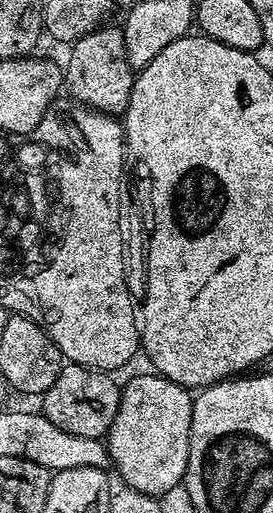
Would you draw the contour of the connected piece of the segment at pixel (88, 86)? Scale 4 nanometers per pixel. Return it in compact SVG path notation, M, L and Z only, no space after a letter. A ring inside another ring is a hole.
M103 25L97 31L74 40L69 48L71 51L66 59L66 67L64 63L64 87L75 103L111 117L122 117L130 108L136 72L128 65L128 53L124 49L121 30L117 26L110 26Z

